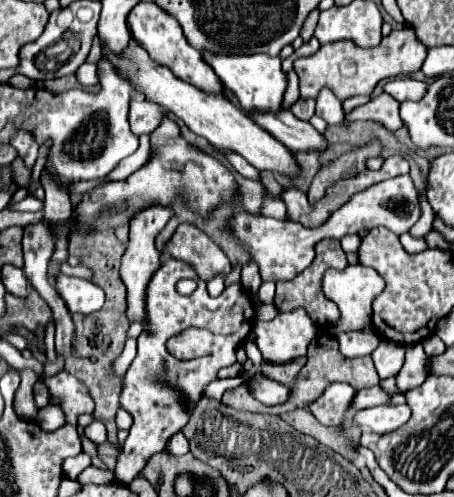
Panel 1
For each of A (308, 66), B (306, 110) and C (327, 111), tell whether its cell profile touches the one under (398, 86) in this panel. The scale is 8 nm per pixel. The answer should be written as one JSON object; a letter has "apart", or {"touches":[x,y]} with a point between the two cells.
{"A":{"touches":[399,76]},"B":"apart","C":"apart"}

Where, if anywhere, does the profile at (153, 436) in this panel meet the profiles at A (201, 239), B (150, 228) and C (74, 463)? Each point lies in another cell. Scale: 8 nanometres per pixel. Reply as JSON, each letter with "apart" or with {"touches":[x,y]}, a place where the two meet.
{"A":{"touches":[188,265]},"B":{"touches":[147,290]},"C":"apart"}

